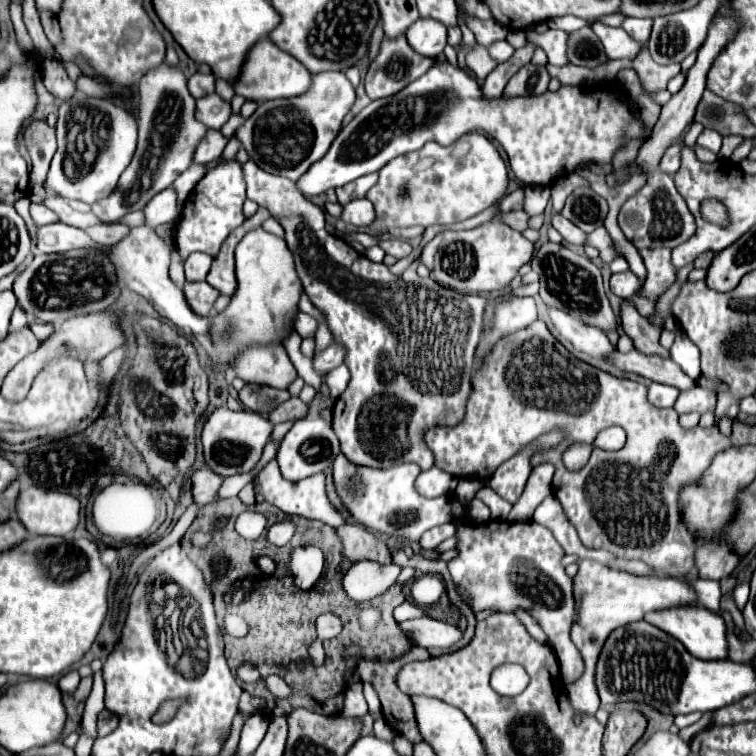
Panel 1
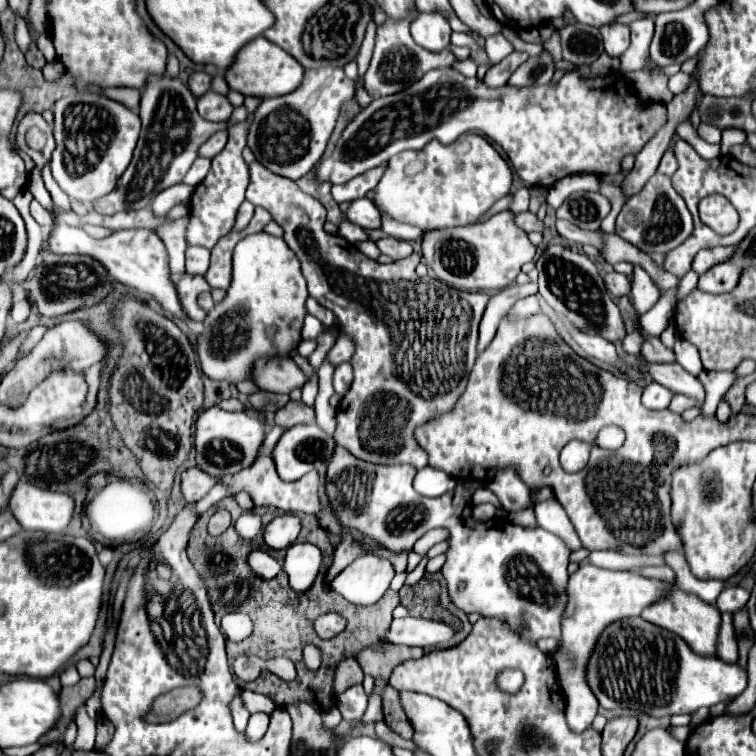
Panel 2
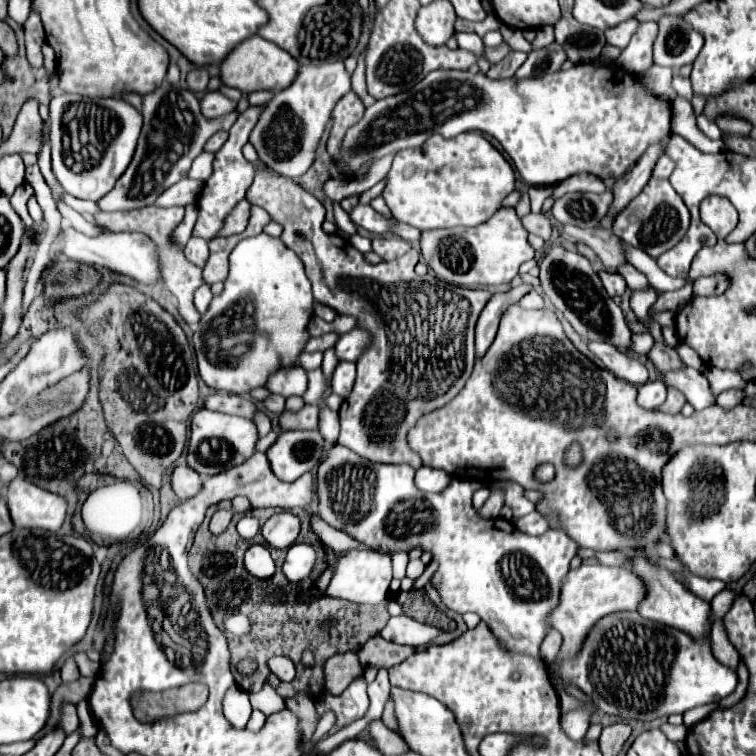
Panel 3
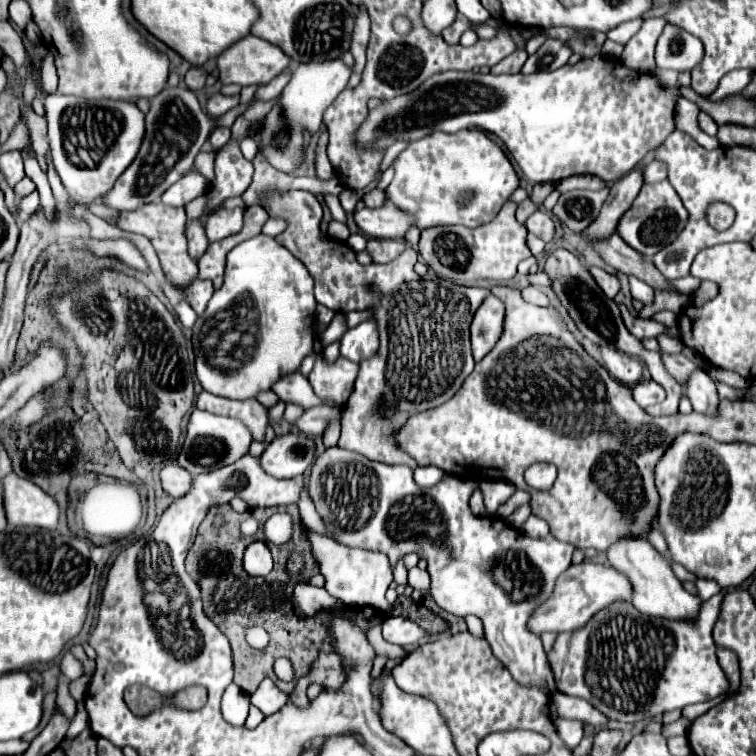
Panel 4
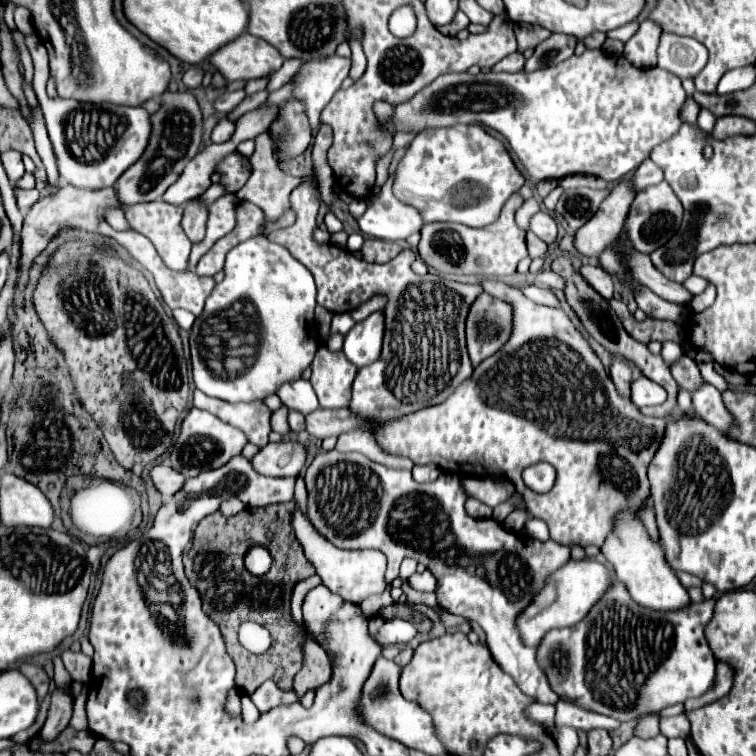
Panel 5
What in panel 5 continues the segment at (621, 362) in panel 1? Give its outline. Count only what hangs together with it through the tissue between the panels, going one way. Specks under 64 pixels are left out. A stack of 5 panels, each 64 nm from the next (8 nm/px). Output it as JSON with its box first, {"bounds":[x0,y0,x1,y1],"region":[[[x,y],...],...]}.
{"bounds":[692,384,734,432],"region":[[[704,384],[696,392],[692,392],[692,406],[700,418],[708,420],[708,424],[718,428],[720,432],[728,432],[728,428],[732,428],[734,424],[732,414],[722,402],[722,394],[712,384]]]}

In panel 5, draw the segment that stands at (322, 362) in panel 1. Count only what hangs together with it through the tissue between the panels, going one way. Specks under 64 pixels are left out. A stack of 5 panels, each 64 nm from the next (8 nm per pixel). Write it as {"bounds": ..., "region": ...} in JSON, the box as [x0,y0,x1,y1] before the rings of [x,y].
{"bounds":[344,312,384,368],"region":[[[374,312],[358,322],[344,338],[344,354],[356,366],[364,368],[380,358],[384,338],[384,312]]]}

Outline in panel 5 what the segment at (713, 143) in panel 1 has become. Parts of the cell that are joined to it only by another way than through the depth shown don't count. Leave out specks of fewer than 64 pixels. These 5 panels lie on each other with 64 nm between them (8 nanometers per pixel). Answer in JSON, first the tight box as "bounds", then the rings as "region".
{"bounds":[698,108,716,132],"region":[[[702,108],[700,114],[698,114],[698,126],[700,126],[702,130],[706,130],[706,132],[712,132],[712,130],[714,130],[714,122],[716,122],[716,116],[714,116],[710,110]]]}

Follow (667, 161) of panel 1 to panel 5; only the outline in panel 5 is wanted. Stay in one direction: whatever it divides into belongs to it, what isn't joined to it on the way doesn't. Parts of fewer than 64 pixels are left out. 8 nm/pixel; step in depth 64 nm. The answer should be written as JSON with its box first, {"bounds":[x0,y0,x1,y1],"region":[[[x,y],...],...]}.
{"bounds":[632,158,664,192],"region":[[[648,158],[648,160],[644,160],[644,164],[640,164],[638,168],[636,168],[636,172],[634,172],[634,176],[632,176],[632,188],[636,190],[636,192],[640,192],[640,190],[644,190],[646,186],[652,186],[652,184],[658,184],[658,182],[662,182],[664,180],[664,174],[662,174],[662,170]]]}

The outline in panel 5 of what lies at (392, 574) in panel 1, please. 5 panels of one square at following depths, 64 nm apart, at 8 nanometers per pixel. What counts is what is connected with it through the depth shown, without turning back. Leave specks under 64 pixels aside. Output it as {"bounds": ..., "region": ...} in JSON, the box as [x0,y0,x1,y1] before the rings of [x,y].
{"bounds":[290,506,386,604],"region":[[[298,506],[292,512],[290,526],[292,526],[298,542],[302,544],[306,558],[316,568],[316,574],[322,578],[322,582],[332,592],[340,594],[344,600],[348,600],[352,604],[360,604],[366,596],[380,594],[380,592],[386,590],[386,582],[384,582],[384,554],[380,550],[342,550],[342,548],[336,548],[336,546],[328,544],[328,540],[324,540],[324,536],[320,536],[316,532],[316,528],[312,528],[312,524],[300,512]]]}

